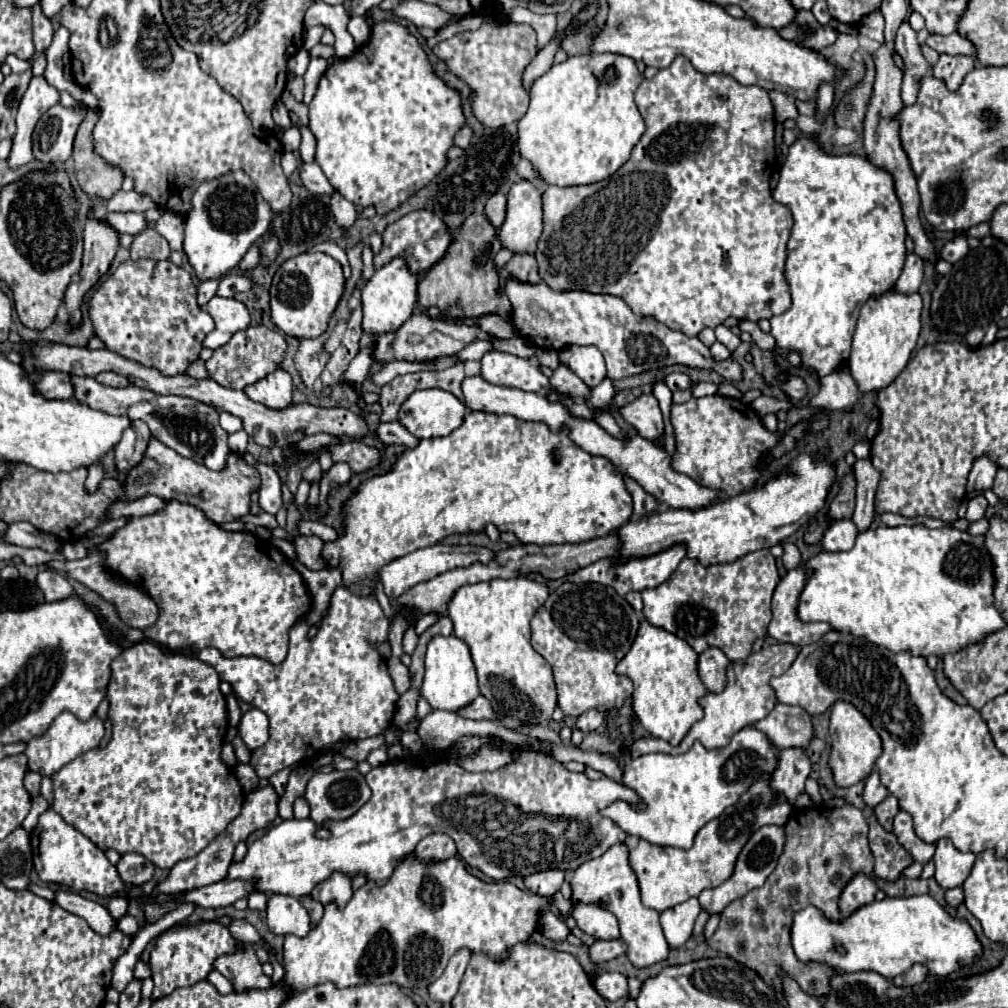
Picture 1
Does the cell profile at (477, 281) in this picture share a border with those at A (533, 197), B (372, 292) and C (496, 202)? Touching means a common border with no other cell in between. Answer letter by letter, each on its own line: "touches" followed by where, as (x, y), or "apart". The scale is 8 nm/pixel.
A: touches (497, 238)
B: touches (417, 291)
C: touches (489, 220)

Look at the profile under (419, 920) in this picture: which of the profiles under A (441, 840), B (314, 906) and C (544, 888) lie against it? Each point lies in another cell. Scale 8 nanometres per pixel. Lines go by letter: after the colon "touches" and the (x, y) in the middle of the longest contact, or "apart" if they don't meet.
A: touches (431, 860)
B: touches (321, 917)
C: touches (536, 893)

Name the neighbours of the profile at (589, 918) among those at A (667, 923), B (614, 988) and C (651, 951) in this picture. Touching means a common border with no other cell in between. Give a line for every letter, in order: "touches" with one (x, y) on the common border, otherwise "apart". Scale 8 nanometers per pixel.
A: apart
B: apart
C: touches (607, 909)

